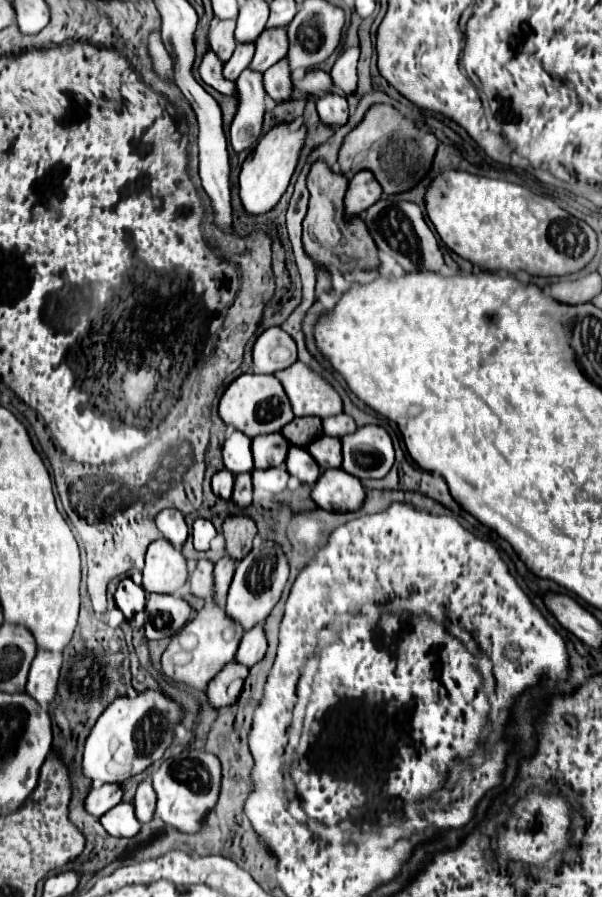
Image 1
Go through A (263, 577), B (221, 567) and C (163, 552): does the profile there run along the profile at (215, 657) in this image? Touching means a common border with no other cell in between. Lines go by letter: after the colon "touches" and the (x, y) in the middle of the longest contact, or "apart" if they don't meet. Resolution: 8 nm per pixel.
A: touches (232, 620)
B: touches (216, 605)
C: apart

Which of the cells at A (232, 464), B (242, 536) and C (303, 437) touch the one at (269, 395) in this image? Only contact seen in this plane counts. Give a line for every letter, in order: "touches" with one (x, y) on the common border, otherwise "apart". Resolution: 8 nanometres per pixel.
A: touches (241, 432)
B: apart
C: touches (287, 423)

